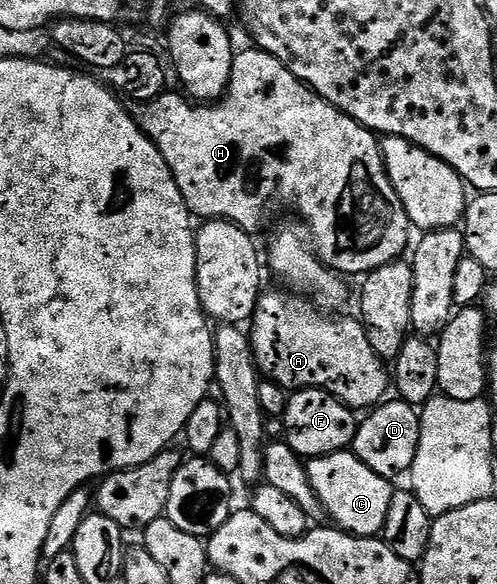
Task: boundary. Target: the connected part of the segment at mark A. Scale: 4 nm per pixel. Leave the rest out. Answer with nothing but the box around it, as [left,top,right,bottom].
[250,290,390,412]

